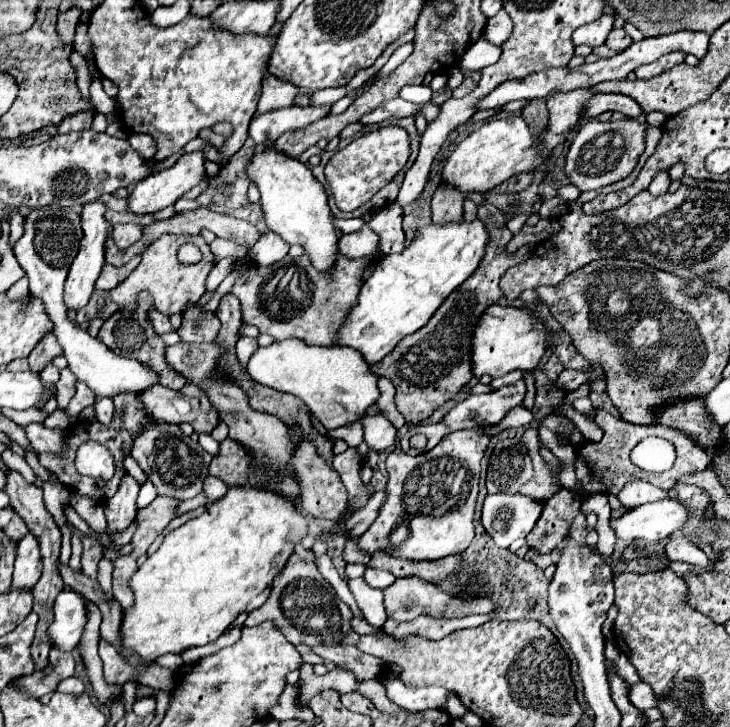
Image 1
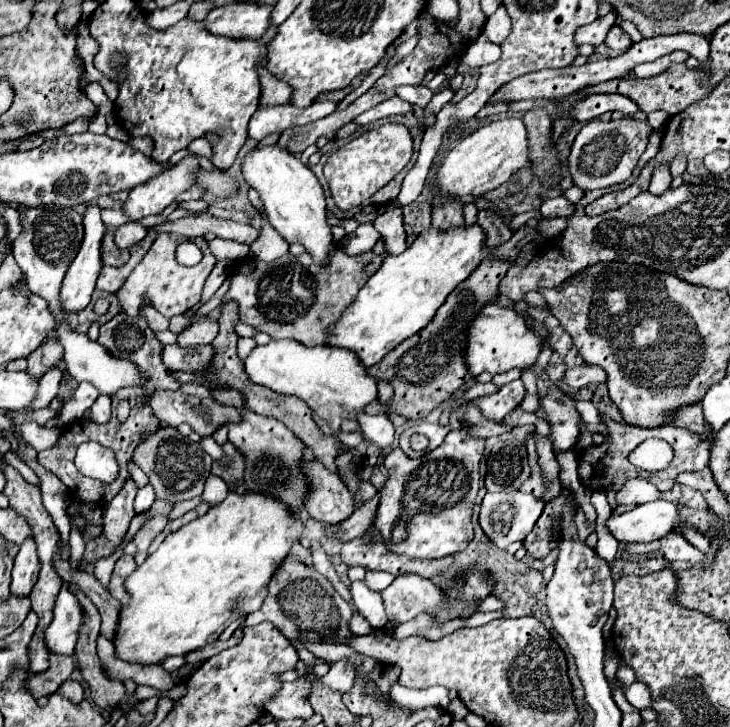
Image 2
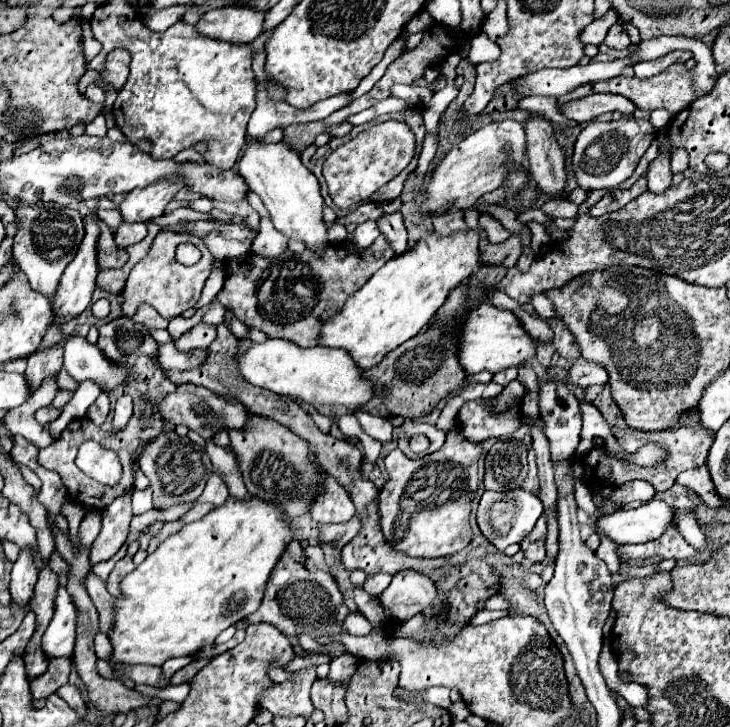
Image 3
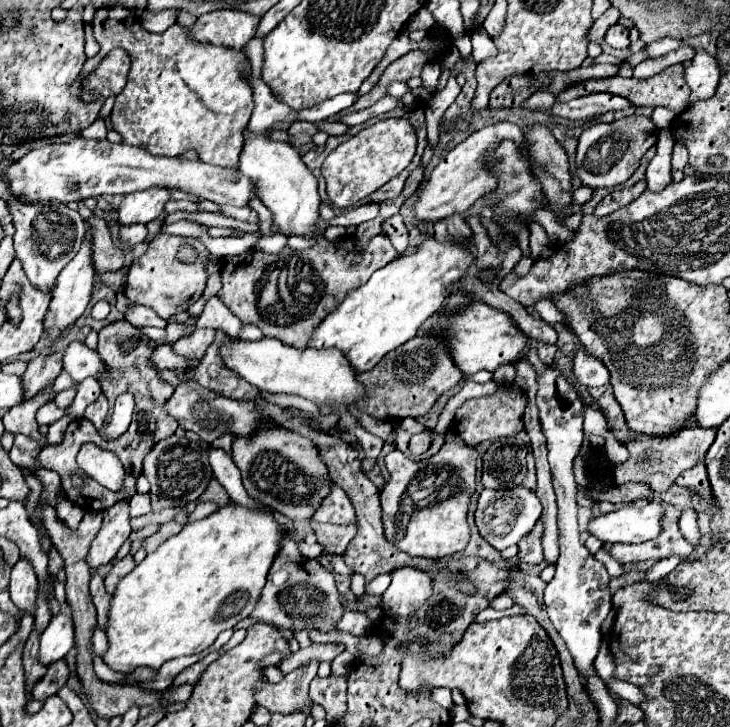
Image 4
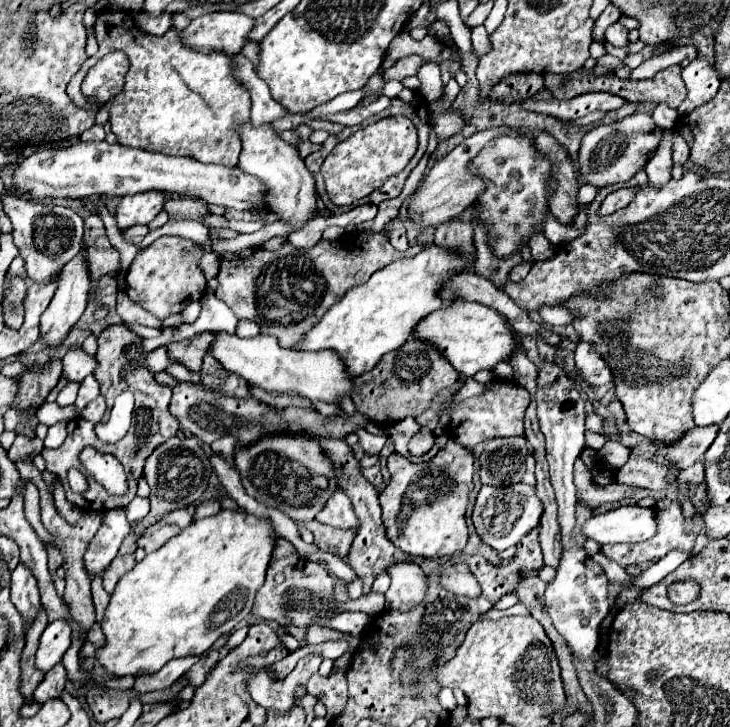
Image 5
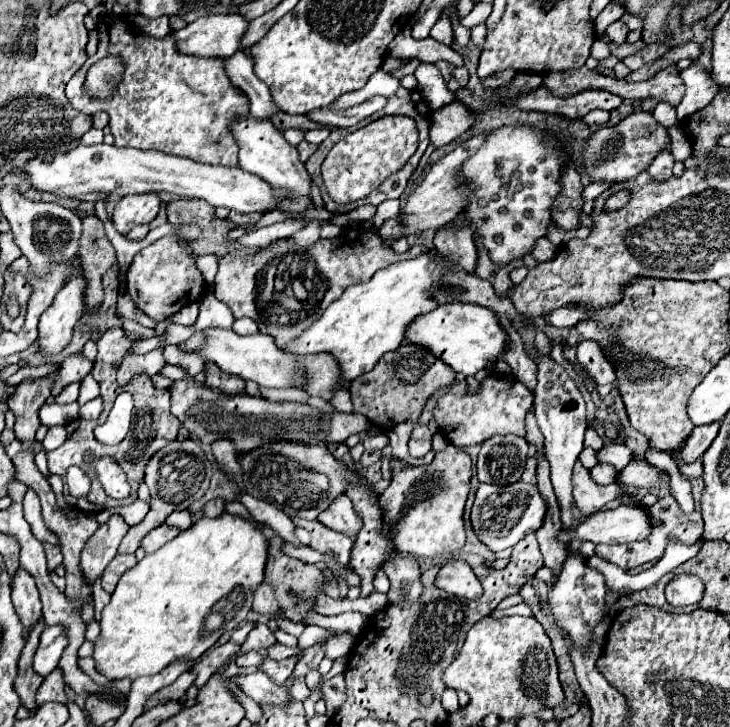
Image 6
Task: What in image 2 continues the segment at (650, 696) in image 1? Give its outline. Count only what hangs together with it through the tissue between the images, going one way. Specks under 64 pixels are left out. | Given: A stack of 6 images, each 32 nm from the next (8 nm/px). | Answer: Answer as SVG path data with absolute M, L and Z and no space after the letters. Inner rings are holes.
M634 682L634 684L630 684L630 686L626 686L626 698L628 698L628 702L632 704L632 706L636 706L636 708L640 708L640 710L644 710L644 708L652 708L652 694L650 694L650 688L646 686L646 684L642 684L642 682Z

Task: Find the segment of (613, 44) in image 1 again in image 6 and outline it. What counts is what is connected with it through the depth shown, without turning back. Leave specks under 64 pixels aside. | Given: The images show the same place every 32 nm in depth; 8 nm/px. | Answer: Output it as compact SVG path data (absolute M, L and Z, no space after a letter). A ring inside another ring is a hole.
M618 20L618 22L612 22L612 24L606 28L606 34L608 34L608 38L612 40L612 44L622 46L622 44L626 42L628 28L626 28L626 24L624 24L622 20Z

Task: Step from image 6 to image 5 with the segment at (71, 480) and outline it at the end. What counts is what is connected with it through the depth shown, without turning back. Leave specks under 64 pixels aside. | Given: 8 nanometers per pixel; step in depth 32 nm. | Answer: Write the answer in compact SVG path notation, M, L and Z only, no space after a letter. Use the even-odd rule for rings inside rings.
M70 470L68 474L68 482L70 482L70 488L74 492L84 492L88 488L88 482L86 482L86 476L80 472L80 470Z

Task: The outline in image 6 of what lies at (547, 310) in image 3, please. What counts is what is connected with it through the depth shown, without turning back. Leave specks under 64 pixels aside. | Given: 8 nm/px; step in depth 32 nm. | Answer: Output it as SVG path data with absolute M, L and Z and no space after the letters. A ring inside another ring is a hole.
M556 308L556 312L548 312L548 316L542 316L548 324L552 326L574 326L580 318L586 318L588 314L584 310L576 310L576 308Z

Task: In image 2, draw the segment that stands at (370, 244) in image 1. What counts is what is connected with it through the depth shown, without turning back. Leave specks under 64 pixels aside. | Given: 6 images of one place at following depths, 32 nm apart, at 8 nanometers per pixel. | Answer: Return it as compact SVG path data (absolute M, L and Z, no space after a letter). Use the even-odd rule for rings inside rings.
M371 221L362 223L353 234L344 236L344 240L340 242L340 248L349 256L364 254L374 248L378 238L380 238L380 234L372 228Z

